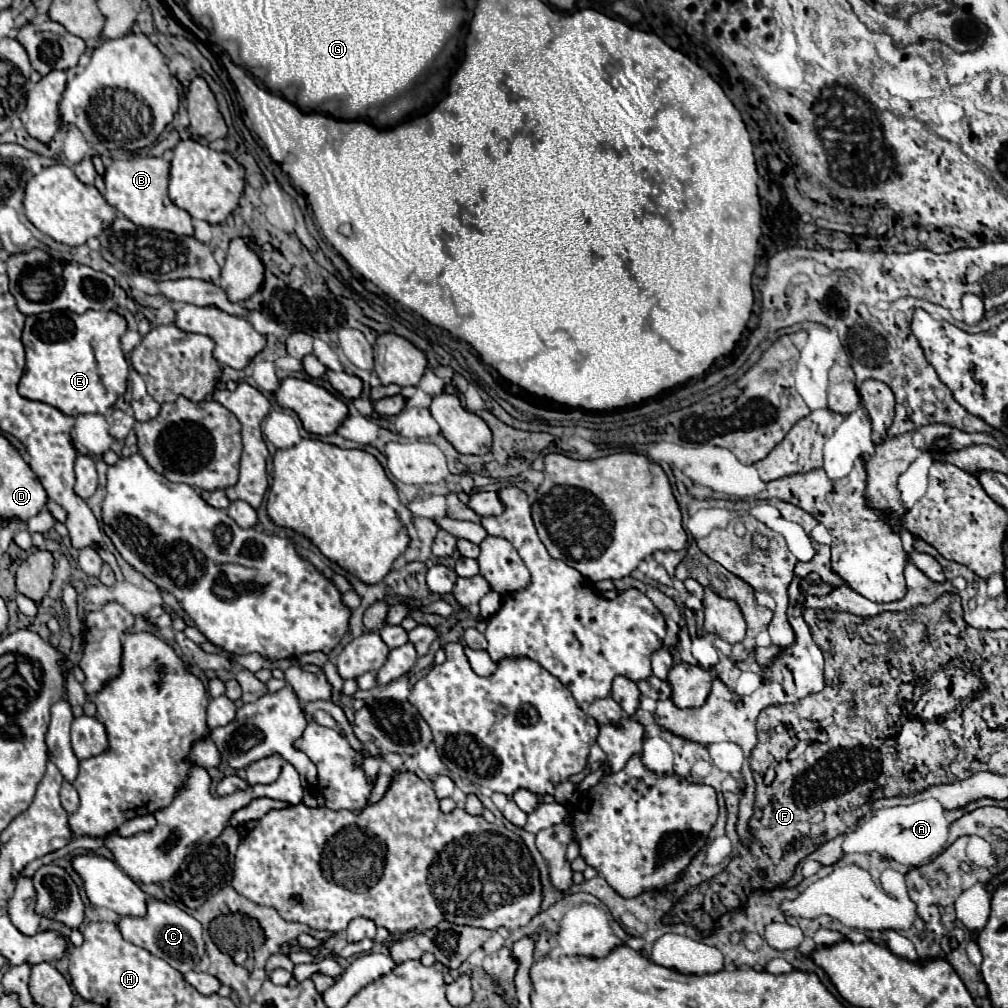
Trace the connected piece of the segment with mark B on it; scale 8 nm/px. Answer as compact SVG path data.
M131 157L113 161L105 173L105 201L123 213L135 225L159 231L171 231L175 235L193 235L193 219L187 211L171 203L167 195L169 185L169 163L161 157Z

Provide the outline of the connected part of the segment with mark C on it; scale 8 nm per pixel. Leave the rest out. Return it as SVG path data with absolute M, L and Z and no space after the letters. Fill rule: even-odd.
M151 901L147 905L147 915L141 919L123 917L119 921L119 929L127 941L147 949L155 957L161 957L173 969L177 969L181 973L195 969L195 965L201 961L201 955L205 953L205 945L201 943L201 937L203 937L201 923L195 917L187 915L183 909L163 903L163 901ZM197 951L199 951L199 959L197 959Z

